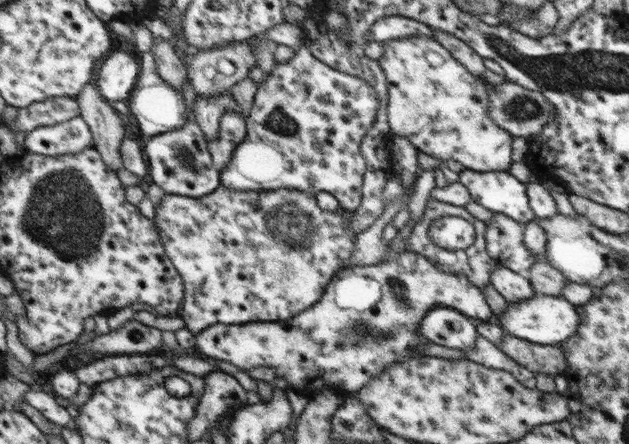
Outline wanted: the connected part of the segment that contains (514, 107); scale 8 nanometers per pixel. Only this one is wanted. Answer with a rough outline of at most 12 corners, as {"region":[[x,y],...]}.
{"region":[[489,85],[487,115],[529,139],[555,117],[539,91]]}

